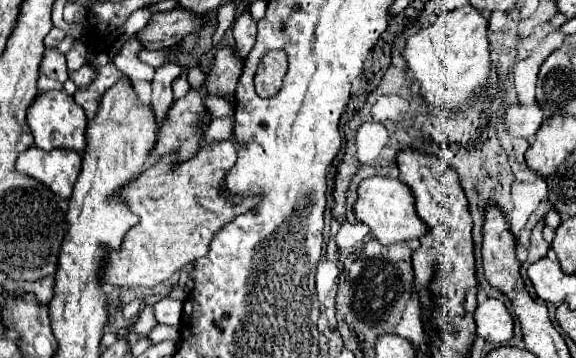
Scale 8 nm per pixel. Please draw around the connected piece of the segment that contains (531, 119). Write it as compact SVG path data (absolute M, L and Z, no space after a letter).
M512 105L506 109L506 129L514 137L532 139L542 127L542 123L544 123L544 115L538 105L530 105L530 107Z

